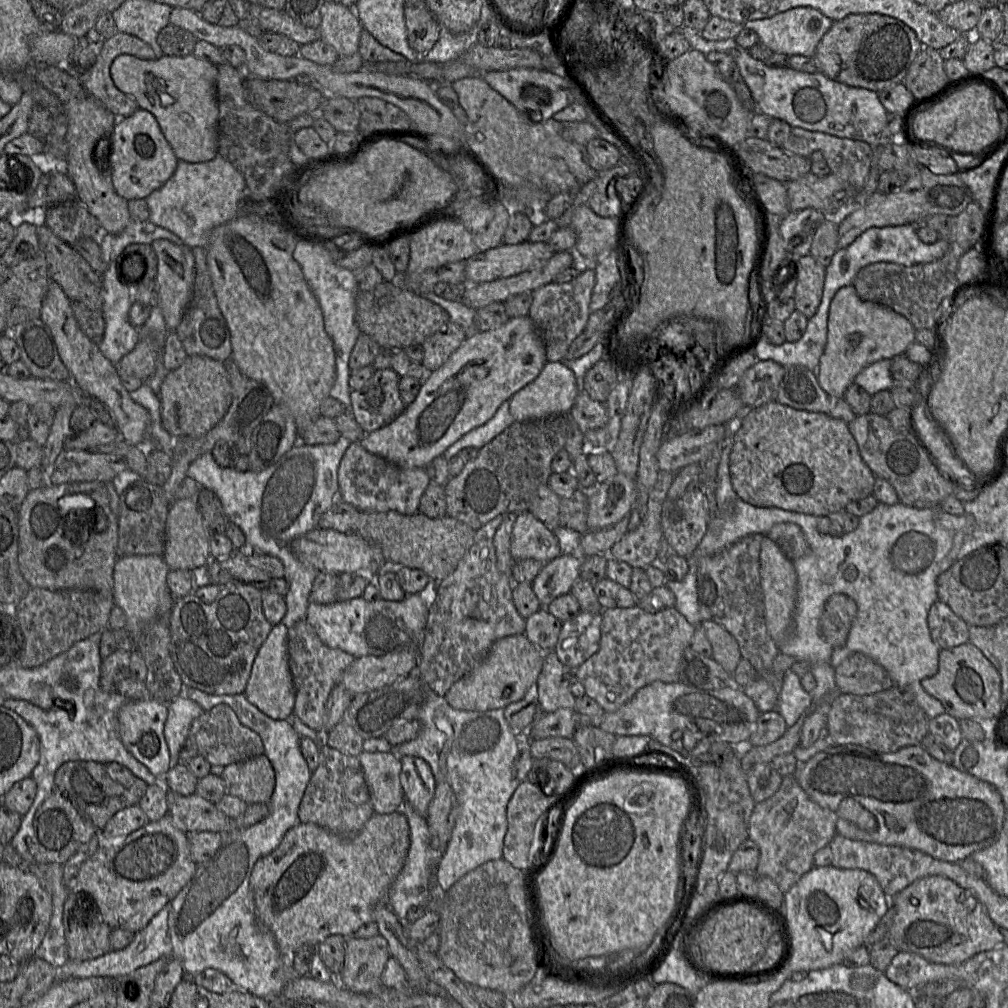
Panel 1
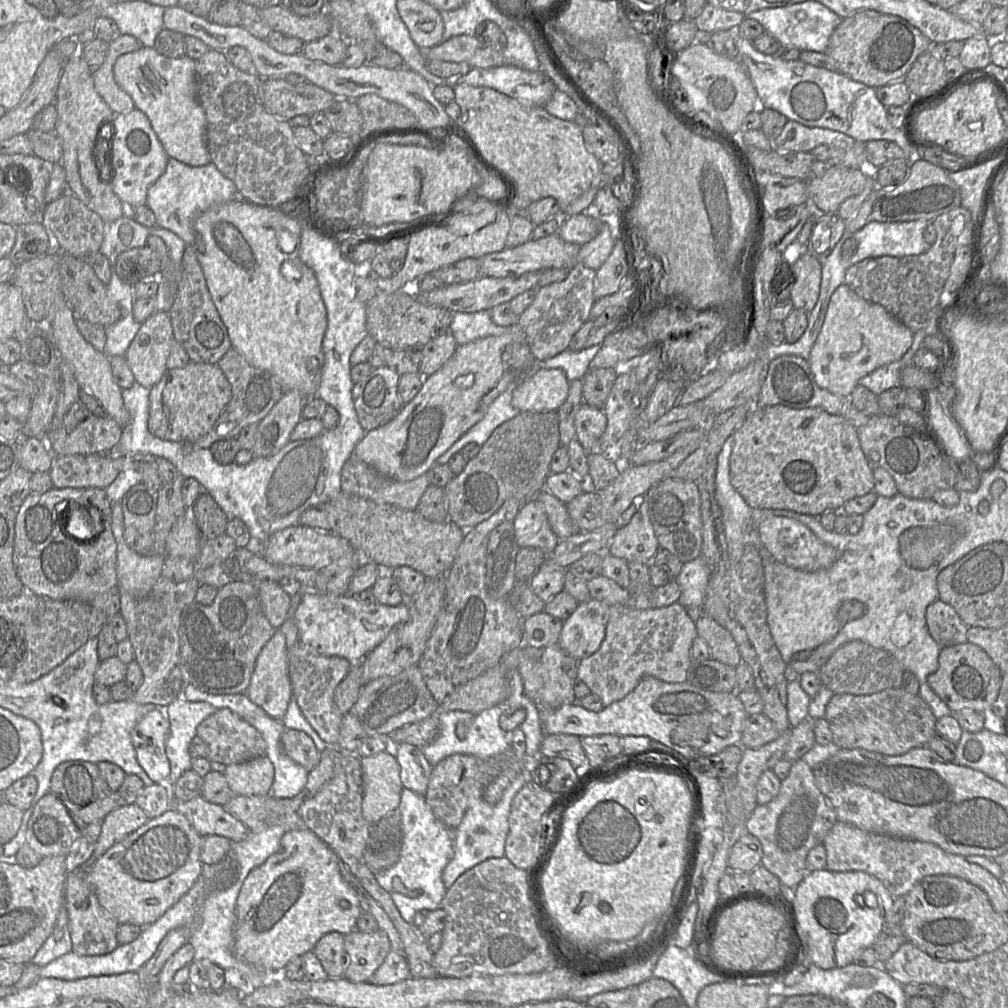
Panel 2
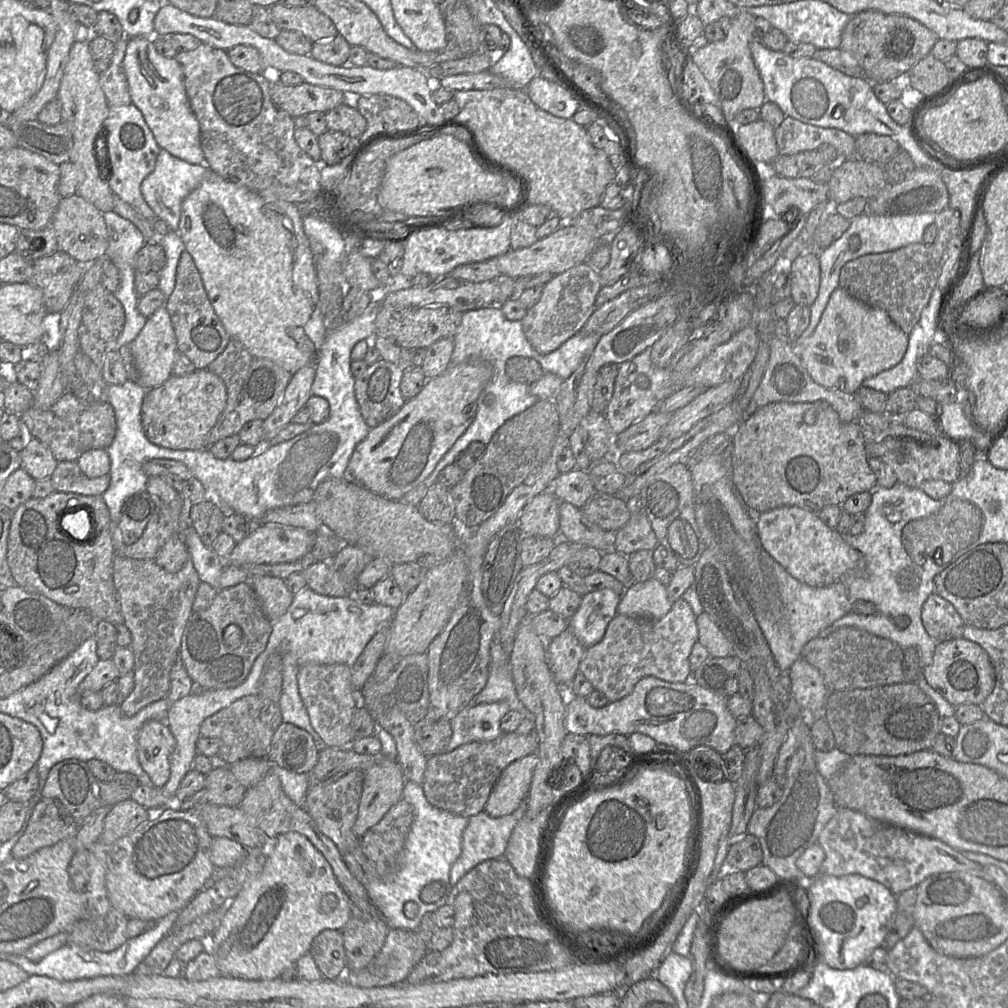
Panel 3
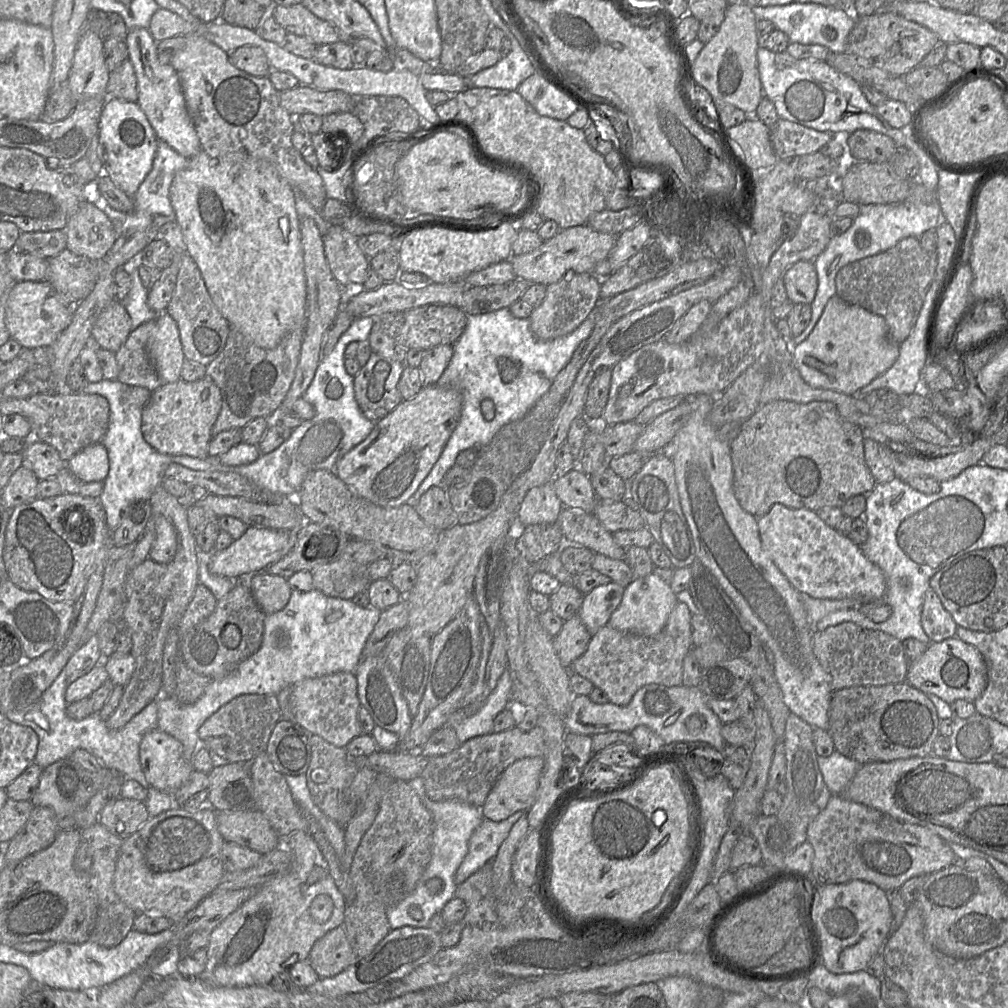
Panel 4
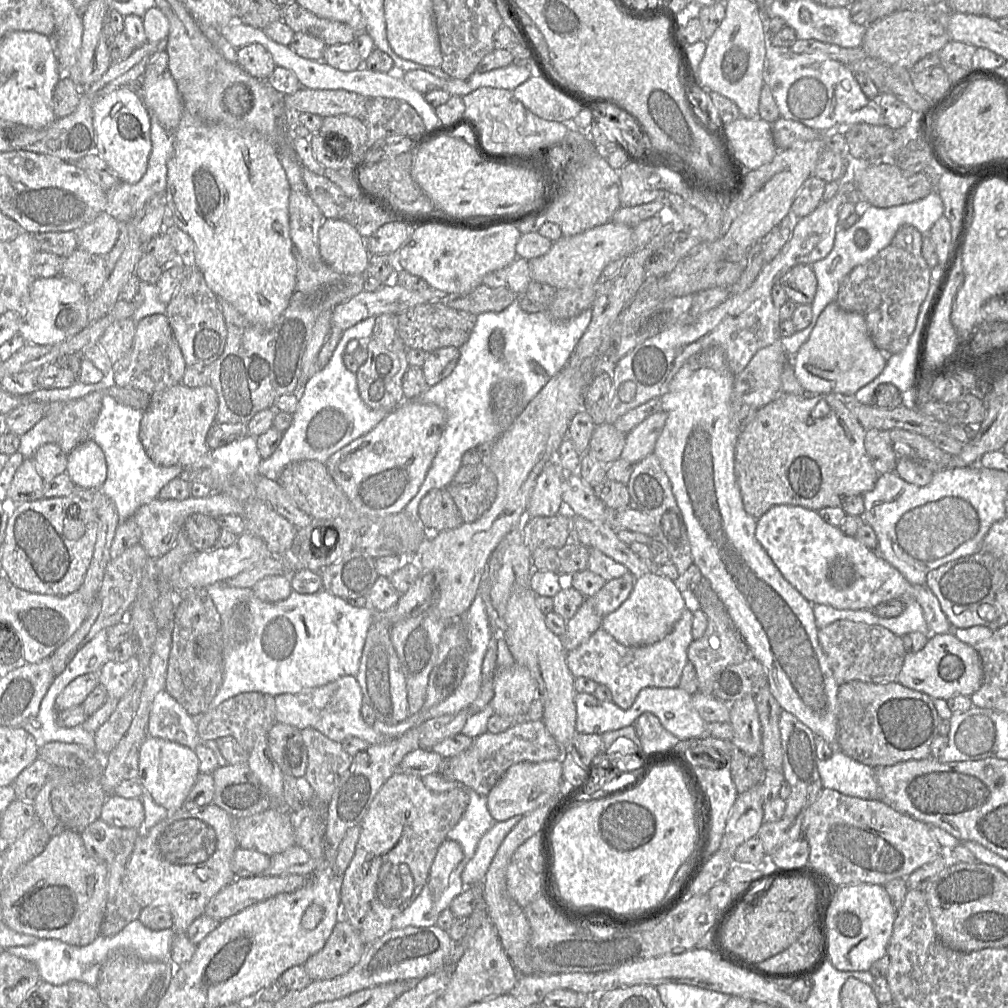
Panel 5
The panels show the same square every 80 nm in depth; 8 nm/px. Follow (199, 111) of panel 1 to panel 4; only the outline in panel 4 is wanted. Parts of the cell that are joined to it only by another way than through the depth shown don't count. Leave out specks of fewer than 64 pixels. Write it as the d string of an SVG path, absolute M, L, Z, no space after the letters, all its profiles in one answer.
M148 29L128 30L126 36L128 59L137 78L137 101L146 115L158 140L165 142L178 154L190 160L200 151L199 138L187 113L184 96L177 72L170 64L162 65L157 57L157 41Z

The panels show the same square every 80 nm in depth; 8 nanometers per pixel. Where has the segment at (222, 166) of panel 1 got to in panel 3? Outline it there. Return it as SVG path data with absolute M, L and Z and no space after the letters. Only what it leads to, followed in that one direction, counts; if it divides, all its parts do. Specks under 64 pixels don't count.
M160 149L154 170L143 180L141 194L151 210L163 220L171 231L178 232L183 200L195 190L211 171L206 164L190 164Z

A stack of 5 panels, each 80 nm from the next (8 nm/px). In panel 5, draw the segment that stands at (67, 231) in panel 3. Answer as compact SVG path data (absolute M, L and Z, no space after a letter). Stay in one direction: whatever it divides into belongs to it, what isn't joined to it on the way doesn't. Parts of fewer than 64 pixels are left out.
M105 212L75 231L78 249L99 256L105 256L111 251L118 234L118 222Z

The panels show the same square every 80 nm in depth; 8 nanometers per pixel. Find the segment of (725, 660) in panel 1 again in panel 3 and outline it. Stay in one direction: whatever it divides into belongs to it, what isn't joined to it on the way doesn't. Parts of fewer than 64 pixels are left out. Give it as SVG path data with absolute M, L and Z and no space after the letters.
M703 612L696 617L698 642L709 652L710 657L722 658L734 655L730 639L719 629L711 617Z

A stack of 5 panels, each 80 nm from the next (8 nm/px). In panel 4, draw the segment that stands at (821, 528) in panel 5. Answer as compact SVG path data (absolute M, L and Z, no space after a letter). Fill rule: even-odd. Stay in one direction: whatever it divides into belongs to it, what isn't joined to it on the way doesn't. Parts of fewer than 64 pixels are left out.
M775 504L767 513L758 517L758 531L762 545L771 559L799 592L818 599L856 599L861 601L861 605L872 600L883 600L886 581L882 571L868 560L859 545L836 528L828 526L817 512ZM928 589L924 596L921 624L931 642L940 642L955 637L958 627L932 589Z

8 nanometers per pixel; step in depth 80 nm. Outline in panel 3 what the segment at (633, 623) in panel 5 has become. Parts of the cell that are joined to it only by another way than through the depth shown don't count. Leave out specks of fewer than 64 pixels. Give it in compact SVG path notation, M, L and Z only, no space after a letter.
M651 578L645 582L632 582L621 595L617 614L659 620L672 607L666 586Z

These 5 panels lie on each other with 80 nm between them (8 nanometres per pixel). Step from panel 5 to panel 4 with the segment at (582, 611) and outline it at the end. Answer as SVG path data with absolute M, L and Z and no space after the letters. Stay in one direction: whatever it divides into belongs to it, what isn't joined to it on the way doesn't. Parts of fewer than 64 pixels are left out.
M578 613L564 621L560 633L553 640L555 652L564 667L570 670L571 664L587 650L591 637L592 635L581 621Z

